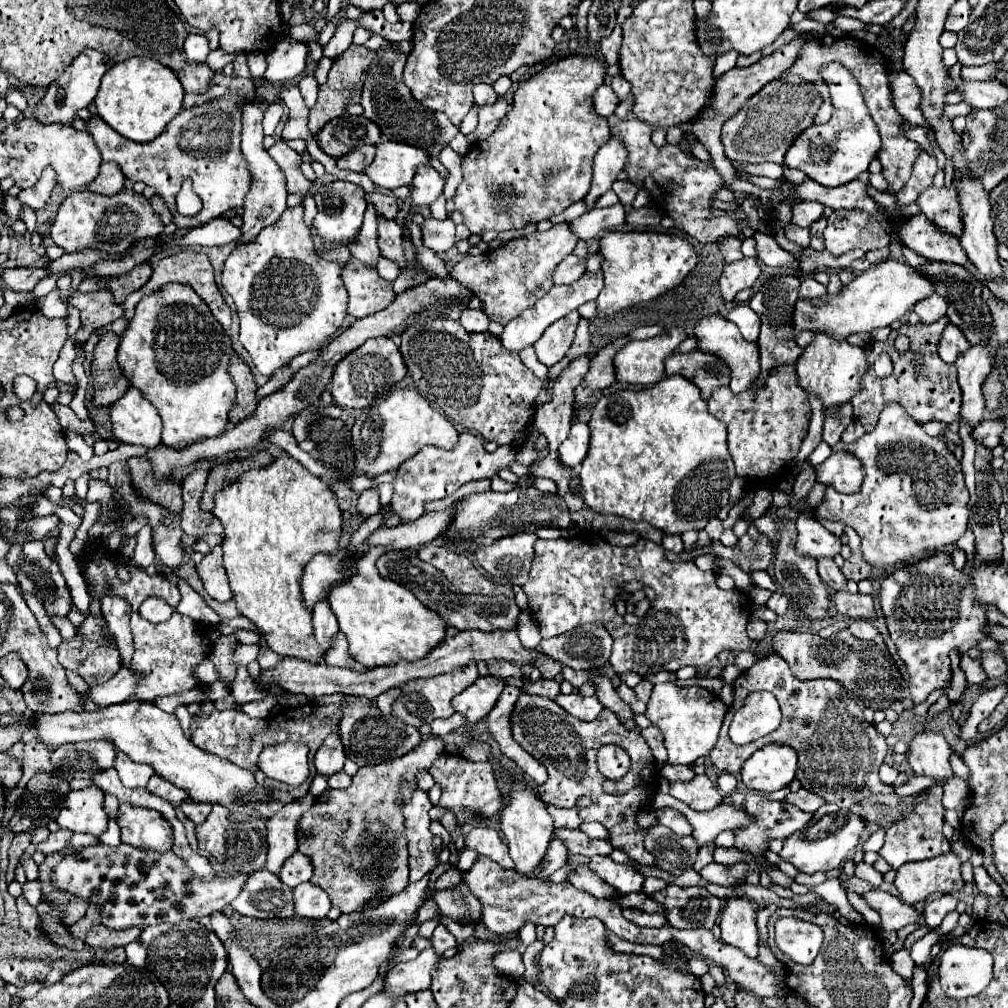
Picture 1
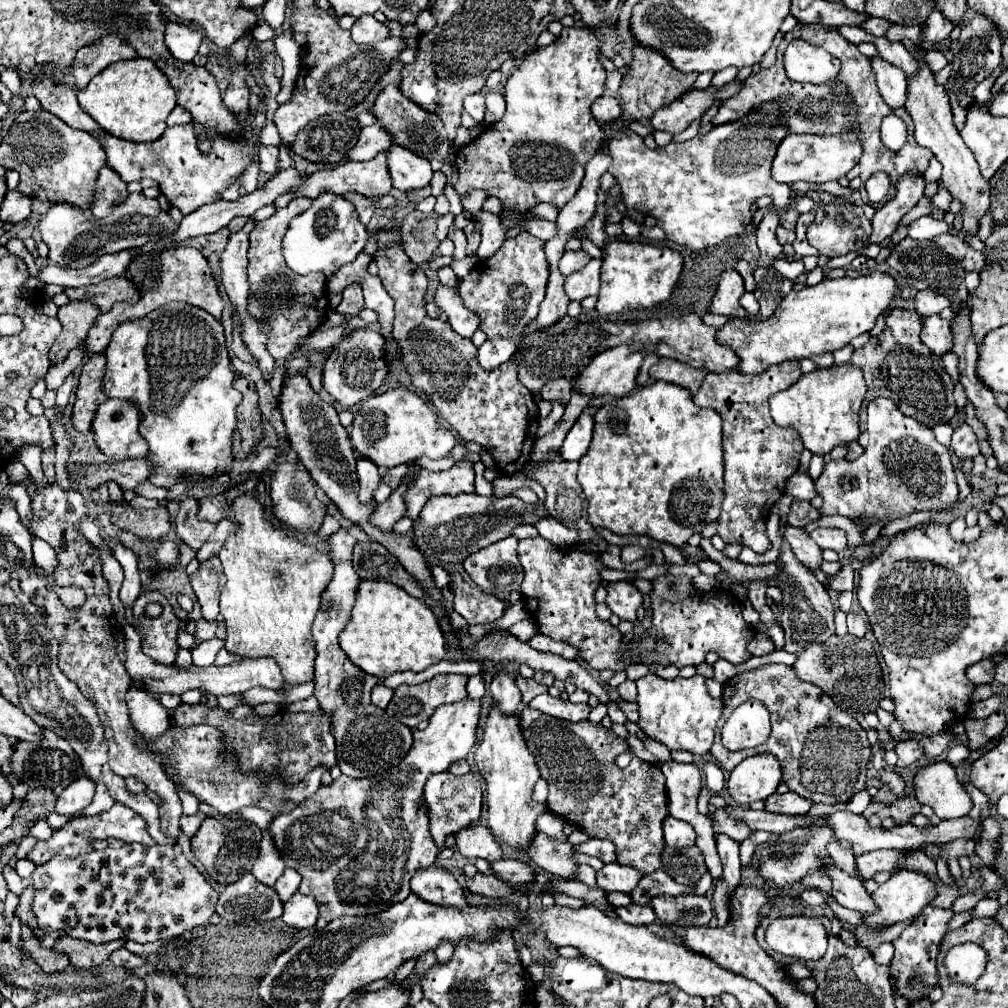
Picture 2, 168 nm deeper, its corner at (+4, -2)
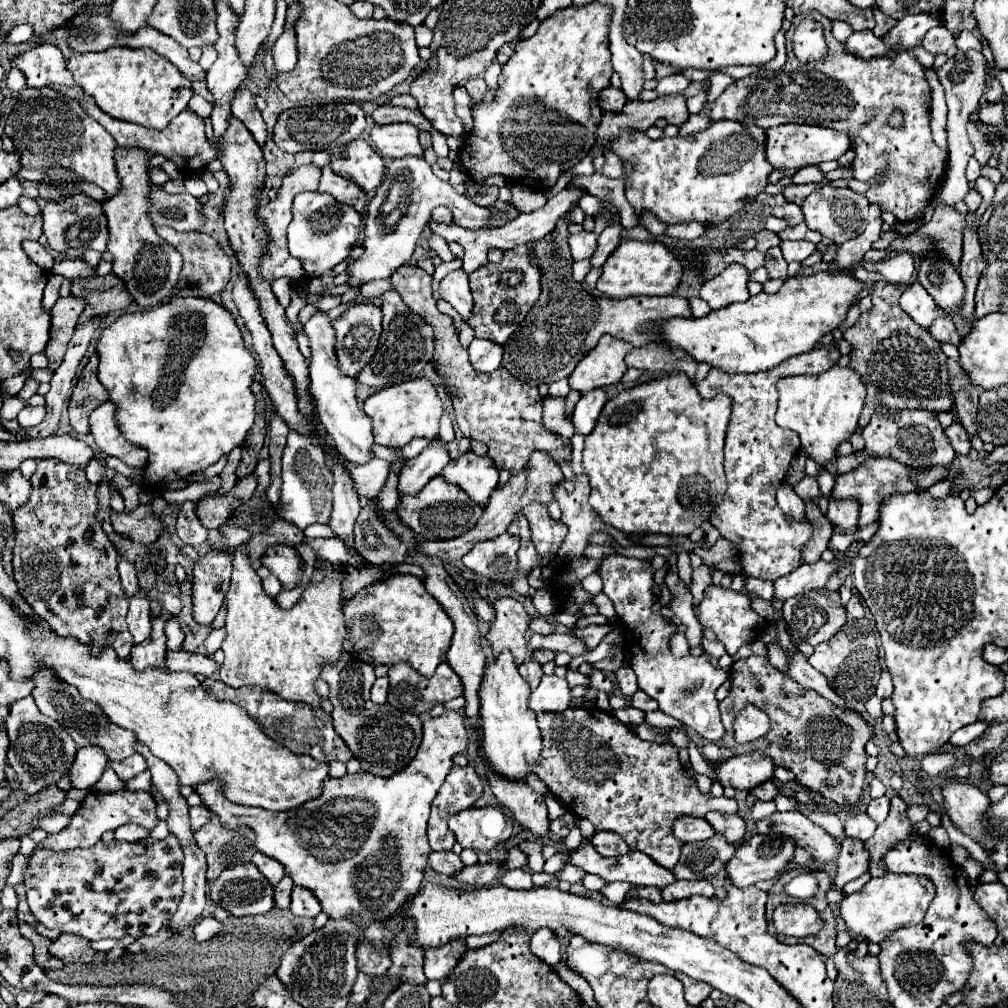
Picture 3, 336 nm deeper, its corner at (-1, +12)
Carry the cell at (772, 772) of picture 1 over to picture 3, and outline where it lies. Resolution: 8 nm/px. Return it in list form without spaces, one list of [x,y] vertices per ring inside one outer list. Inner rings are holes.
[[[739,754],[715,766],[717,782],[737,790],[751,790],[773,776],[773,762],[759,758],[759,754]]]

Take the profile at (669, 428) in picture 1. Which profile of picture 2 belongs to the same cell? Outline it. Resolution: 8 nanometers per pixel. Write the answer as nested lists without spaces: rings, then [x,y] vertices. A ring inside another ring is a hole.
[[[654,382],[642,390],[636,390],[624,398],[618,398],[610,404],[604,404],[596,416],[594,416],[594,436],[588,452],[580,458],[578,468],[578,482],[584,490],[586,502],[588,502],[588,520],[592,526],[608,528],[616,534],[646,534],[658,542],[668,542],[674,546],[680,546],[688,542],[692,534],[698,534],[704,530],[704,526],[718,518],[720,504],[724,500],[724,460],[722,460],[722,418],[712,408],[698,408],[692,402],[690,390],[678,386],[678,384],[666,384],[666,382]]]

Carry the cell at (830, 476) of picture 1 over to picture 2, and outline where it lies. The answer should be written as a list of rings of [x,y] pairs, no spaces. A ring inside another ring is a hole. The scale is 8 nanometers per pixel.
[[[796,472],[786,480],[784,492],[796,500],[812,500],[816,490],[814,490],[814,480],[810,478],[808,472]]]

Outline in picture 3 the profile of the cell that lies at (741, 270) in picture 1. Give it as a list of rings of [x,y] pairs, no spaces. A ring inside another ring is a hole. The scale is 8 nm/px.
[[[731,264],[717,278],[703,284],[699,296],[711,306],[711,310],[719,310],[735,302],[745,302],[749,298],[747,280],[747,270],[743,270],[743,266]]]

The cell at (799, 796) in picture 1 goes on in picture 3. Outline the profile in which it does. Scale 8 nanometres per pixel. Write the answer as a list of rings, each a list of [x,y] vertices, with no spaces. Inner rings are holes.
[[[767,780],[767,782],[759,784],[759,786],[755,786],[753,790],[749,790],[749,794],[755,796],[757,800],[773,800],[779,794],[779,788],[771,780]]]

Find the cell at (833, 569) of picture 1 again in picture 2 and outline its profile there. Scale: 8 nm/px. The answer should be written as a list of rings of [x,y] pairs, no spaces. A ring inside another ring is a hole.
[[[788,526],[784,532],[786,542],[792,546],[796,558],[810,570],[820,570],[822,566],[822,550],[818,548],[818,544],[814,544],[814,540],[810,540],[810,536],[802,530],[802,528],[794,528]]]

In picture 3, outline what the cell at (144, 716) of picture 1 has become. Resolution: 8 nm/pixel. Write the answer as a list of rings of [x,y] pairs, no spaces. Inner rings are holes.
[[[163,612],[160,617],[155,618],[155,620],[151,622],[151,634],[149,634],[149,638],[143,640],[141,644],[133,646],[133,650],[131,650],[131,664],[135,666],[135,670],[145,670],[145,668],[149,668],[149,666],[151,666],[151,668],[165,668],[165,654],[167,654],[165,642],[167,642],[167,638],[165,638],[163,628],[165,628],[166,622],[172,617],[174,617],[172,614]]]

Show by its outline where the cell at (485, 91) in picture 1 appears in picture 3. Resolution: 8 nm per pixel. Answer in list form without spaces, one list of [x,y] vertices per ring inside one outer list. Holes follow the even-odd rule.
[[[477,76],[477,78],[469,80],[469,82],[465,82],[465,88],[471,94],[471,106],[473,106],[473,104],[477,104],[483,98],[483,94],[487,90],[487,84],[485,84],[485,80],[481,76]]]

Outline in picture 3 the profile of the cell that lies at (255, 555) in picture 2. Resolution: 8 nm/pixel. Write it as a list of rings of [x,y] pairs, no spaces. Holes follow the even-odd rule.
[[[243,546],[233,554],[233,576],[225,596],[227,604],[227,638],[223,642],[225,662],[219,668],[219,680],[231,688],[263,686],[285,700],[303,702],[313,708],[321,706],[315,692],[319,672],[335,664],[343,654],[345,622],[339,594],[339,568],[325,564],[325,576],[319,584],[309,586],[291,610],[281,610],[261,588],[261,578],[251,568]]]

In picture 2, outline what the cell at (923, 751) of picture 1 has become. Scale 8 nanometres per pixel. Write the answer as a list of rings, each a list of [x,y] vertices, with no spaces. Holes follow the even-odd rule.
[[[946,760],[916,770],[914,794],[918,802],[932,806],[940,820],[966,816],[972,808],[970,796],[958,782],[952,764]]]

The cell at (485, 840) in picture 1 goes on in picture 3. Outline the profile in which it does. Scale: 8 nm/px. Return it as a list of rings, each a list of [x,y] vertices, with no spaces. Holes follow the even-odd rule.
[[[469,808],[449,818],[449,830],[463,848],[489,852],[511,836],[513,820],[499,808]]]

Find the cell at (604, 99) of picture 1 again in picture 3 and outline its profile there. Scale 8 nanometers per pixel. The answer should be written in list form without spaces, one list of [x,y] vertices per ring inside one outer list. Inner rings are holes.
[[[607,86],[605,90],[599,92],[597,102],[599,102],[599,106],[601,106],[603,112],[619,112],[627,104],[627,98],[625,98],[623,90]]]

